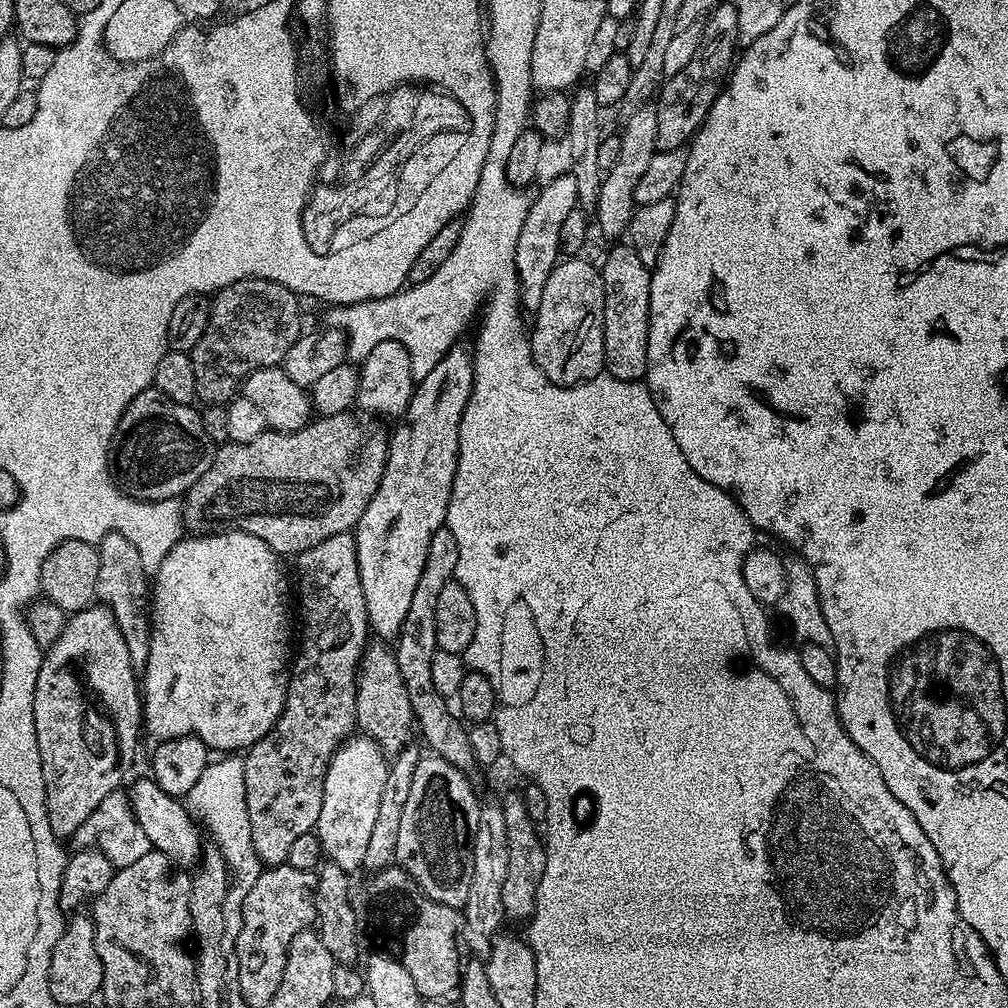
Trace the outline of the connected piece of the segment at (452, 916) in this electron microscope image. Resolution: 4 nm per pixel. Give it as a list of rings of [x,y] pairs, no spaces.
[[[387,866],[373,871],[372,876],[364,885],[357,887],[354,892],[352,905],[356,915],[356,923],[368,932],[404,932],[400,936],[400,952],[398,959],[406,966],[410,978],[414,978],[414,986],[418,986],[424,1000],[445,1000],[449,1006],[455,1005],[460,999],[460,974],[462,959],[462,912],[454,906],[446,906],[442,902],[434,902],[423,892],[399,866]]]

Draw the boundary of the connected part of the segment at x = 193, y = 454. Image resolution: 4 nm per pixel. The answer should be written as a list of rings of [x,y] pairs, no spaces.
[[[156,387],[147,388],[122,414],[116,432],[112,436],[110,467],[118,487],[136,500],[175,500],[183,497],[210,470],[214,445],[210,434],[202,426],[200,412],[191,404],[179,404],[174,398],[166,398]]]

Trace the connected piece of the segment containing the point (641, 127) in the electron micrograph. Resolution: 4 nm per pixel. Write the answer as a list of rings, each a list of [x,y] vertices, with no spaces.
[[[649,102],[643,104],[640,108],[631,109],[627,113],[628,121],[624,124],[624,129],[618,132],[622,147],[618,153],[618,162],[614,162],[612,168],[607,169],[603,173],[601,182],[600,200],[594,211],[594,220],[600,223],[600,232],[604,236],[616,236],[612,238],[620,238],[628,231],[628,224],[632,220],[632,214],[637,207],[634,198],[634,186],[638,186],[638,178],[642,178],[642,174],[646,174],[646,169],[650,167],[650,158],[654,158],[654,154],[658,151],[656,139],[658,138],[658,114],[656,113],[655,103]]]

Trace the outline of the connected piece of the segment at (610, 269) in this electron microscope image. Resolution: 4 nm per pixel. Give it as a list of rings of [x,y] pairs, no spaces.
[[[616,242],[602,263],[604,278],[604,363],[607,375],[643,381],[648,375],[650,269],[627,242]]]

